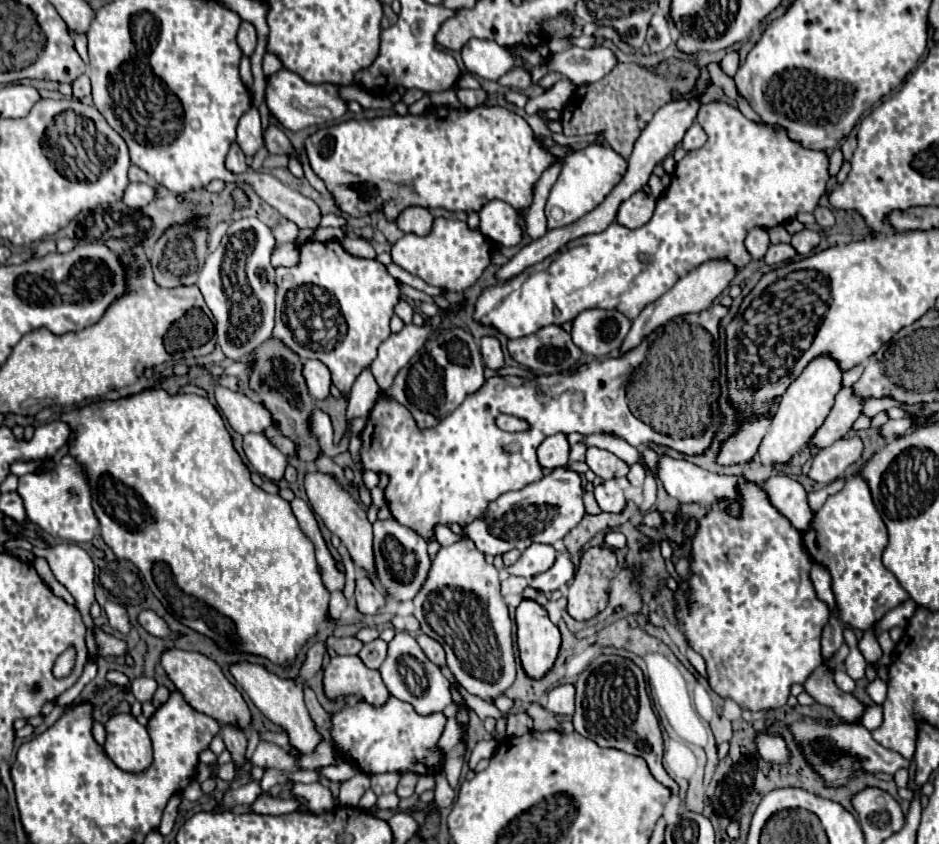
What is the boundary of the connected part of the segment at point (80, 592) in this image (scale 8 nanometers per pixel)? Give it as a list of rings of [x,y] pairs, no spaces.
[[[55,545],[51,549],[42,549],[36,546],[31,551],[34,557],[45,557],[49,561],[49,567],[57,581],[69,589],[69,593],[75,599],[77,609],[83,615],[83,621],[87,629],[86,645],[90,655],[98,656],[98,649],[95,643],[94,628],[95,624],[91,621],[89,607],[95,601],[93,595],[93,579],[95,579],[95,569],[93,561],[77,545]]]

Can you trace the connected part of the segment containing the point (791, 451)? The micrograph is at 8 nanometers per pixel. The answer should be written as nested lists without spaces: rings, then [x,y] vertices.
[[[817,357],[811,361],[803,373],[789,385],[785,395],[779,401],[779,409],[773,417],[773,423],[759,445],[759,459],[763,465],[785,465],[789,459],[809,445],[815,431],[823,425],[825,417],[833,407],[833,399],[841,389],[841,369],[829,357]]]

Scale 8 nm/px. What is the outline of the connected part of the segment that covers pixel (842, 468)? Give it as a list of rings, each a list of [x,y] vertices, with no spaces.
[[[857,435],[843,437],[833,445],[819,449],[819,453],[811,461],[811,469],[807,475],[821,485],[829,485],[835,479],[843,477],[849,471],[849,467],[857,463],[861,453],[863,453],[861,437]]]

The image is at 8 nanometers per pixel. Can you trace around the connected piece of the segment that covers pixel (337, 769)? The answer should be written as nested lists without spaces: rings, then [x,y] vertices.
[[[341,761],[339,765],[331,765],[331,767],[323,767],[321,769],[321,775],[327,777],[329,781],[345,781],[349,777],[353,777],[357,773],[355,765],[347,763],[347,761]]]

